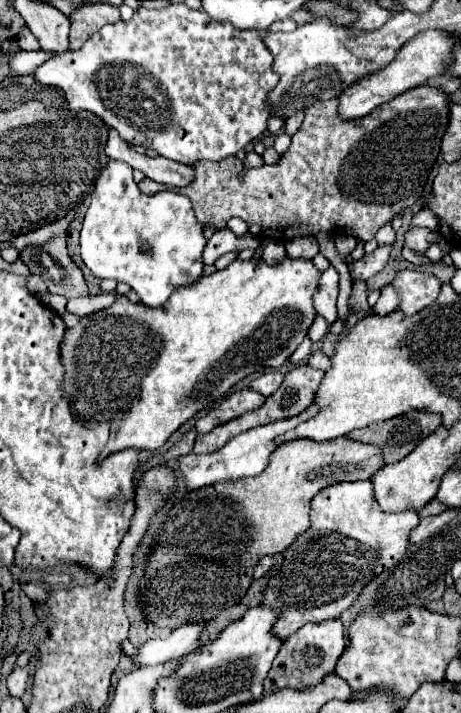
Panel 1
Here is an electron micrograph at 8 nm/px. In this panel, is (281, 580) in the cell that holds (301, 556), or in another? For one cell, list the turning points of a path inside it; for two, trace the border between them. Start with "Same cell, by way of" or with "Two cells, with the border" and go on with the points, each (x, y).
Same cell, by way of (296, 573)

